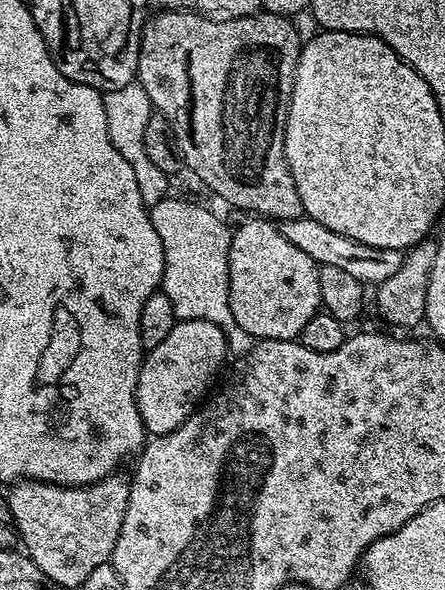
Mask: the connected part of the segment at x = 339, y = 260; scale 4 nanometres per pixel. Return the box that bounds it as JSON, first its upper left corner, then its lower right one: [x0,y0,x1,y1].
[280,216,405,288]

